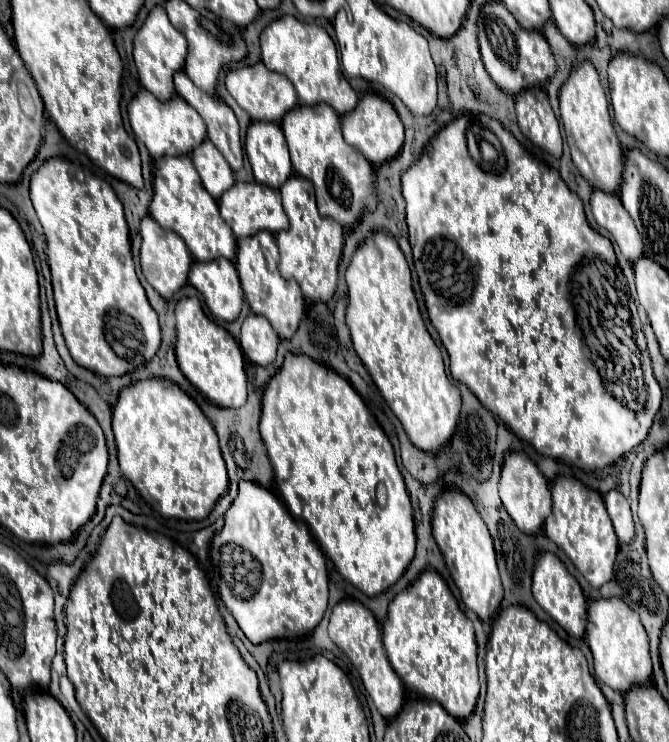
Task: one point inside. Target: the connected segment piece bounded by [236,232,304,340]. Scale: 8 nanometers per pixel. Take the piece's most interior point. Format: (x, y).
(268, 293)

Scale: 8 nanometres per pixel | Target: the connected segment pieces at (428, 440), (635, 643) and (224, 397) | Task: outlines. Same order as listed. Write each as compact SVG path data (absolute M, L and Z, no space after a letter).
M374 232L354 252L346 270L346 284L346 324L358 358L400 420L410 442L422 452L436 454L456 432L460 390L448 380L440 350L422 322L410 270L398 242L386 236L386 232Z
M594 600L588 606L588 624L586 624L586 642L594 656L594 674L608 684L612 690L628 692L632 686L648 684L652 678L652 662L648 652L648 636L638 620L638 614L622 600Z
M182 298L176 304L176 360L182 374L216 406L240 408L246 402L244 356L236 340L222 326L208 320L196 298Z

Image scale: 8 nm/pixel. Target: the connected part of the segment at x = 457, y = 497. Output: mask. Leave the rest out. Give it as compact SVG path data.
M458 490L442 492L434 502L432 514L432 534L442 550L444 562L452 574L454 584L460 590L460 598L482 622L488 622L498 612L502 602L502 582L498 576L494 546L484 520L478 516L472 500L462 496Z

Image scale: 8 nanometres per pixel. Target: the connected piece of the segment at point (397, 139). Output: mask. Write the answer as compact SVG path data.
M366 94L366 96L360 98L358 106L342 118L342 132L344 132L344 140L350 146L358 148L376 166L392 160L404 144L402 120L398 118L392 104L378 94Z

